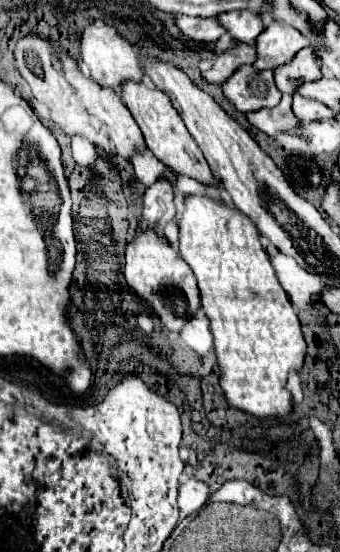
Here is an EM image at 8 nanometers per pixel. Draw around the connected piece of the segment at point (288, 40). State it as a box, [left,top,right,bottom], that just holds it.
[252,20,308,70]

